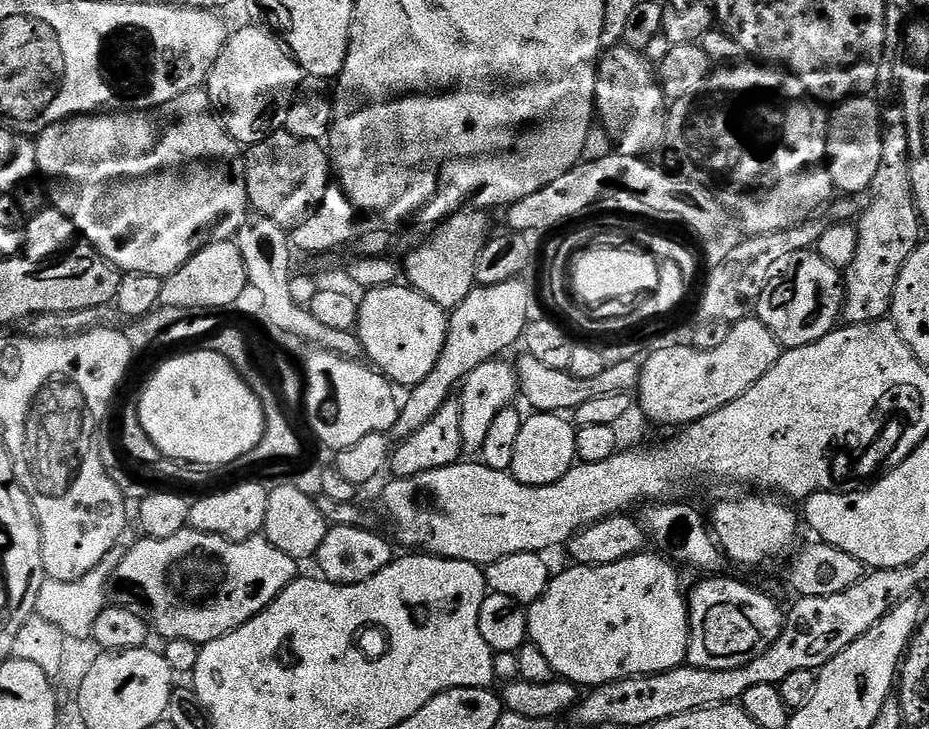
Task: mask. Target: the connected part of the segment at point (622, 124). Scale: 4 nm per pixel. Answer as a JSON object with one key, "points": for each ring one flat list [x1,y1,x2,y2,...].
{"points":[[617,46,615,48,609,48,601,55,596,65,596,110,598,113,599,123,610,134,615,151,622,156,638,156,641,158,647,157,648,151,652,147,659,145,664,139,664,126,666,123,666,101,664,98,664,91,660,89,660,82,657,73,654,71,653,65,649,63,649,60,645,56,645,53,635,52,632,48,626,48,623,46]]}

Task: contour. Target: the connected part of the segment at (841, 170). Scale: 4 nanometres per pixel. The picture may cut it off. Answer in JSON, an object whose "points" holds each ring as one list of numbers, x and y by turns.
{"points":[[867,95,845,100,830,116,828,125,828,173,837,193,864,192,872,188,882,162,882,134,880,133,881,105]]}

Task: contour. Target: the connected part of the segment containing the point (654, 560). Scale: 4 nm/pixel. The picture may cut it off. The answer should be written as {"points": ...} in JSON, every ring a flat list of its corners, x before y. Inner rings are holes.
{"points":[[645,550,637,556,631,556,617,564,607,564,606,566,582,566,581,564,568,566,565,572,560,572,557,576,555,573,549,579,546,590,542,594,542,598,538,598,538,602,527,605,528,640,534,646,538,646,538,650,542,650,546,662,550,662,553,673,559,679,569,680,577,686,588,684,589,689,594,689,599,688,601,684,609,684,615,680,625,680,628,676,653,676,654,674,669,672,681,667,687,661,684,659,687,658,688,651,690,651,688,643,688,601,686,599,686,588,684,590,683,586,680,585,681,569,671,559,660,554,651,556,650,552]]}

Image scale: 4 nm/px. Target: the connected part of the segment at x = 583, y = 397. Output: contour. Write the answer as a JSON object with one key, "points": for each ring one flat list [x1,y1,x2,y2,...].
{"points":[[524,354,520,361,515,361,514,367,516,376,520,380,519,395,528,399,528,404,532,407,533,413,554,412,557,414,575,413,578,406,592,401,593,398,606,398,606,394,629,394,635,393,640,387,641,361,631,358,626,362,618,362,617,365,607,365,602,370,602,374,594,378,574,378,572,373,562,370,550,370,543,362,538,362,538,358]]}

